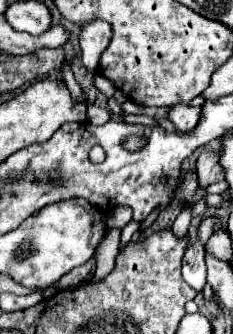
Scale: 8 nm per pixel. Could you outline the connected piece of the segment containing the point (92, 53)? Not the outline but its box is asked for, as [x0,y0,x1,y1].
[80,19,112,71]

